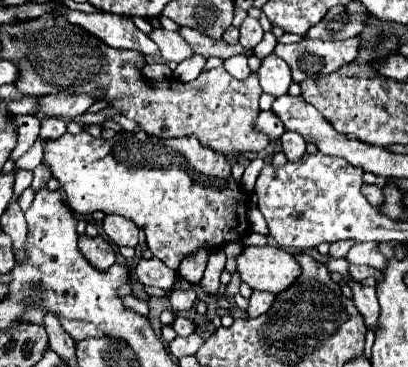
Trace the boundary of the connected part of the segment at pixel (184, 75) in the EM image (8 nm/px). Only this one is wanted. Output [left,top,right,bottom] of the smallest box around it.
[174,55,206,81]

